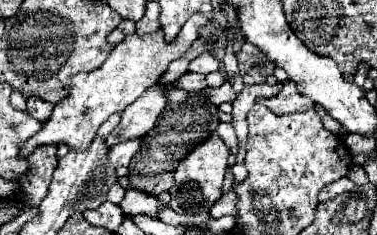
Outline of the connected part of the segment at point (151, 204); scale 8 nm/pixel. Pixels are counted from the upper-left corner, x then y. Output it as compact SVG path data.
M127 187L125 191L125 197L123 201L119 203L121 211L129 217L135 217L135 215L147 215L147 217L153 217L153 219L159 219L159 211L163 211L167 205L157 197L157 195L151 195L151 193L141 193L133 187Z

